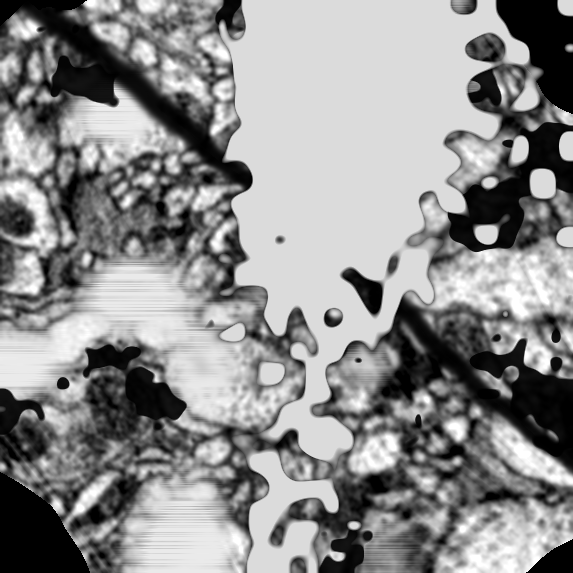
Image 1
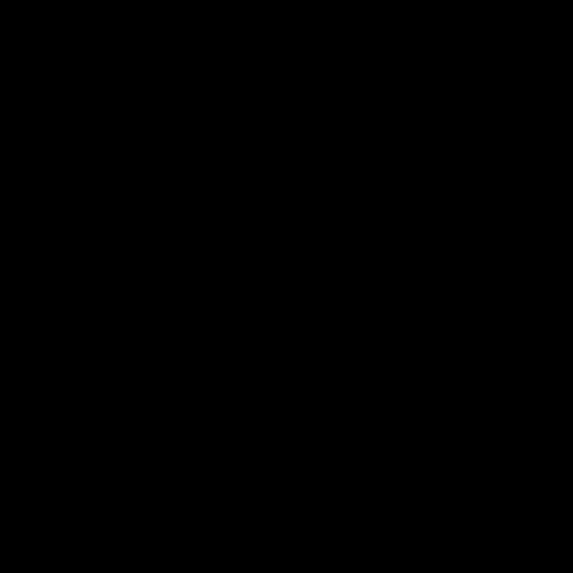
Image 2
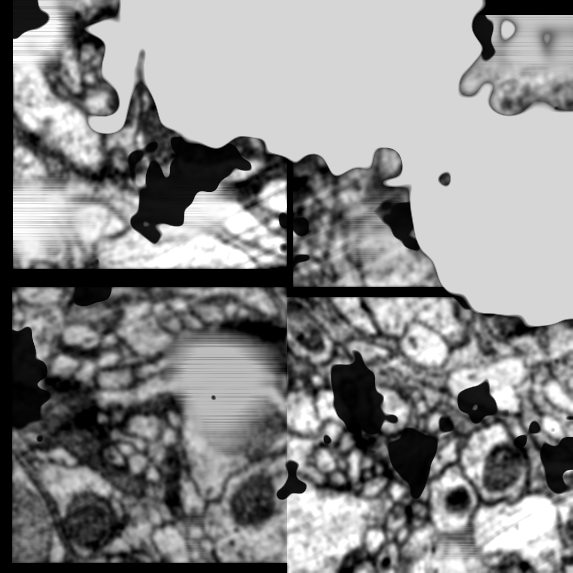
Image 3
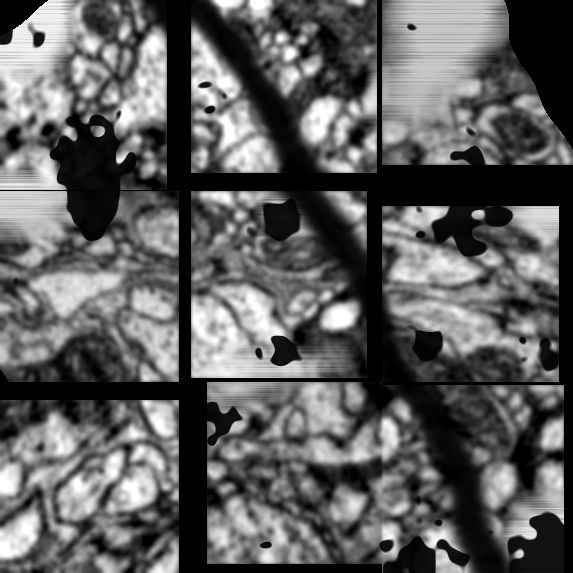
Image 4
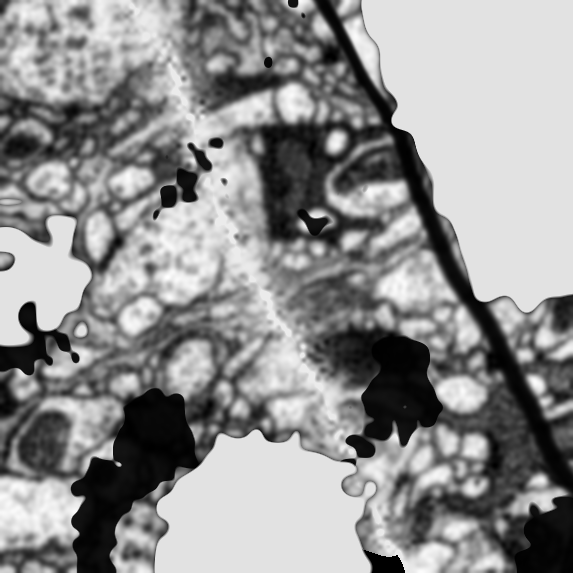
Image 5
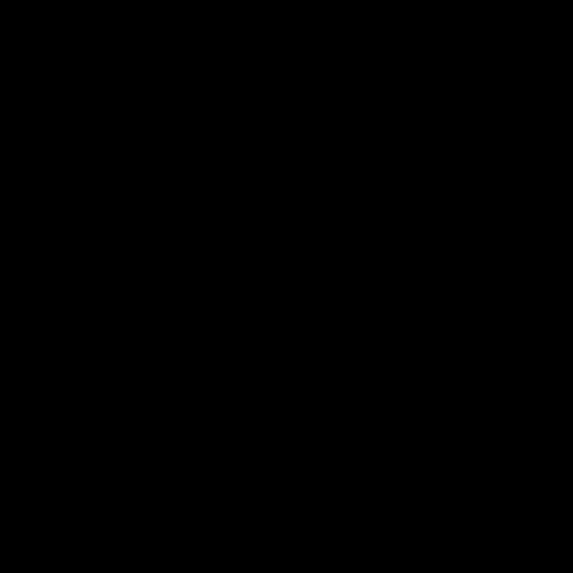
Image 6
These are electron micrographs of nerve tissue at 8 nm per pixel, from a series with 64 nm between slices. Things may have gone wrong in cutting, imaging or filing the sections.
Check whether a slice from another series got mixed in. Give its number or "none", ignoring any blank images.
none

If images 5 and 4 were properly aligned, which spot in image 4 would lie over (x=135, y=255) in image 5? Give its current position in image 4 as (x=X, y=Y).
(x=174, y=361)

